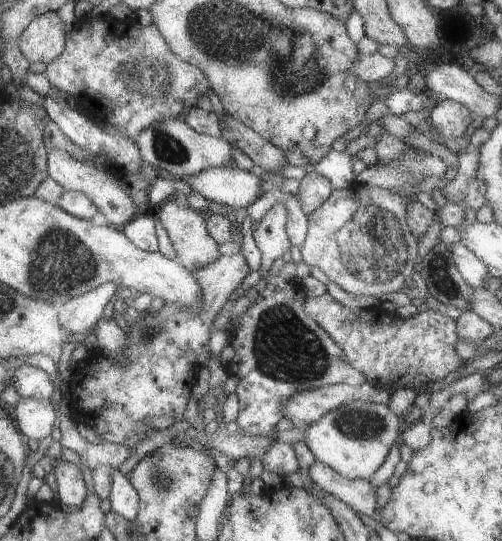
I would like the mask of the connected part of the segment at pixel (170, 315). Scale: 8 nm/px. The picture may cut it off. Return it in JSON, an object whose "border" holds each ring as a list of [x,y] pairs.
{"border":[[[241,253],[220,255],[209,265],[190,272],[203,294],[201,306],[195,314],[165,303],[153,315],[147,314],[143,307],[136,308],[139,318],[137,322],[128,320],[129,330],[125,332],[129,346],[127,366],[119,368],[99,354],[98,361],[80,360],[72,364],[68,385],[69,417],[76,424],[90,426],[103,442],[125,447],[154,436],[156,431],[145,424],[145,418],[179,418],[185,410],[195,372],[210,356],[208,344],[213,317],[249,271]]]}

